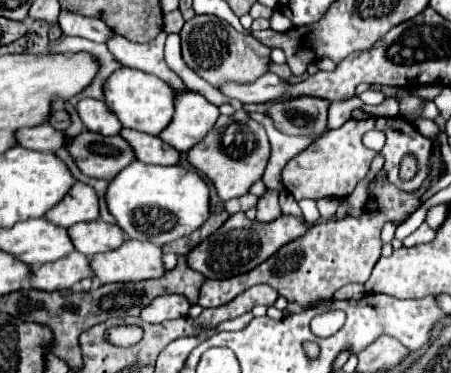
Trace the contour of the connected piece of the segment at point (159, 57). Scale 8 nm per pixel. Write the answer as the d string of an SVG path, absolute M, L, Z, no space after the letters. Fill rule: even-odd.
M159 32L159 36L153 42L133 44L133 42L121 38L119 34L115 34L113 40L109 40L107 48L121 66L129 66L129 68L137 68L137 70L155 74L161 80L165 80L173 90L187 90L183 80L173 70L169 70L169 66L163 60L165 38L167 38L167 32Z

